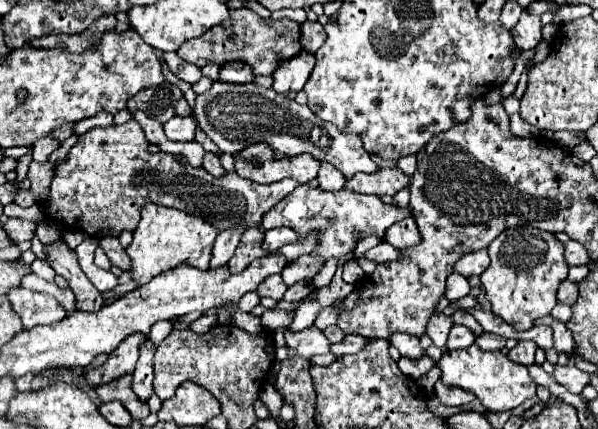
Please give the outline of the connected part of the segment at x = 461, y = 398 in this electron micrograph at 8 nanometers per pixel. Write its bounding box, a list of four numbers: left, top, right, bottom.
[434,381,474,407]

